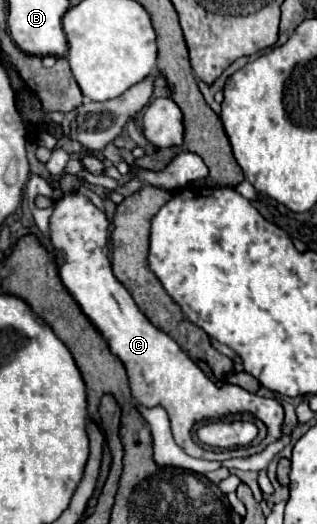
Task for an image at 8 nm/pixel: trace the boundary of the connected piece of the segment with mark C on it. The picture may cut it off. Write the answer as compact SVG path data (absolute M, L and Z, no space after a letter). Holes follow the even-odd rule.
M71 193L57 201L55 211L51 215L51 243L61 253L61 263L59 263L61 281L75 297L83 313L107 339L111 351L123 361L129 375L133 397L145 407L155 407L155 405L165 407L171 419L171 429L177 445L191 457L215 459L215 461L231 457L251 457L253 453L263 451L265 445L281 439L285 413L277 399L259 397L226 382L217 387L187 357L187 353L177 345L175 339L171 339L167 333L151 325L151 321L147 321L147 317L139 311L129 291L115 279L111 271L111 263L107 257L109 255L107 237L109 237L109 221L105 213L99 211L87 197ZM233 413L251 413L257 419L261 419L267 427L267 437L259 445L226 451L205 449L193 441L191 430L197 421L217 419Z

